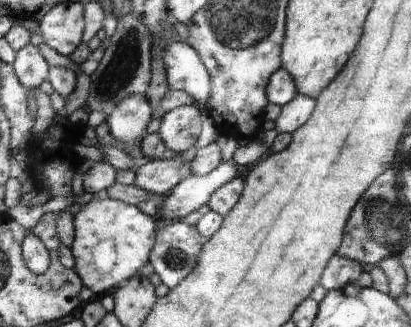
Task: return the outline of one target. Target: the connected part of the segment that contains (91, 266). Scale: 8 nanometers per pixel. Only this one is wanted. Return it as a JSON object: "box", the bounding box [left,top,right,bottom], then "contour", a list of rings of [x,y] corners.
{"box":[70,195,156,300],"contour":[[[95,195],[94,199],[83,204],[80,211],[73,216],[74,239],[70,249],[74,256],[74,270],[82,279],[85,287],[91,289],[95,300],[112,294],[121,285],[134,277],[142,265],[148,263],[150,251],[156,243],[156,223],[152,216],[146,217],[135,205],[114,200],[105,195]]]}

